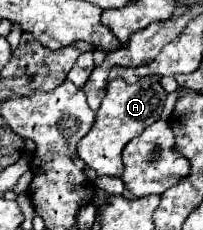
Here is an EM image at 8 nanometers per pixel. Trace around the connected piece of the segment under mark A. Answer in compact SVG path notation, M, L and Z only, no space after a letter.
M121 78L111 80L107 84L107 94L101 102L101 108L97 110L93 128L77 144L79 158L87 162L87 166L91 166L99 176L121 176L123 172L121 152L125 144L161 118L165 98L167 98L167 92L161 88L159 82L141 80L135 84L127 84Z

